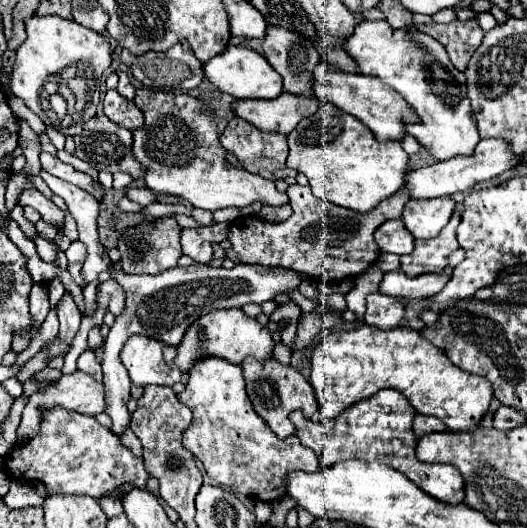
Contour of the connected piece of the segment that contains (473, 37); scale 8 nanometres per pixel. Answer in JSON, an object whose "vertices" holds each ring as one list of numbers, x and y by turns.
{"vertices":[[477,19,469,21,451,21,451,23,427,23,427,25,415,25,417,29,429,33,433,39,445,45,451,61,457,65,457,69,465,69,475,49,481,45,483,29,479,27]]}

